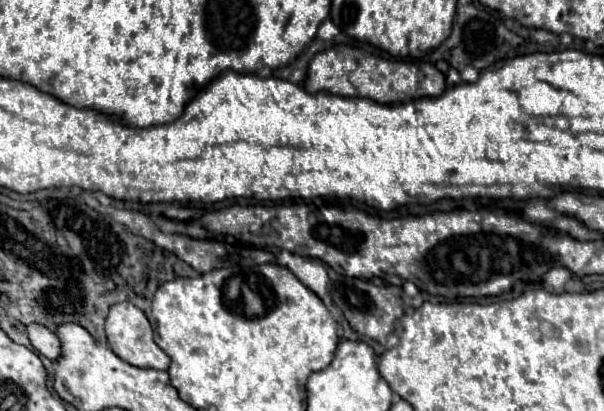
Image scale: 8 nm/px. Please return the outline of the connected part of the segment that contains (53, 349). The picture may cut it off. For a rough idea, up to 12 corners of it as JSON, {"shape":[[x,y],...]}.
{"shape":[[30,324],[32,346],[50,360],[62,356],[60,340],[52,330]]}

